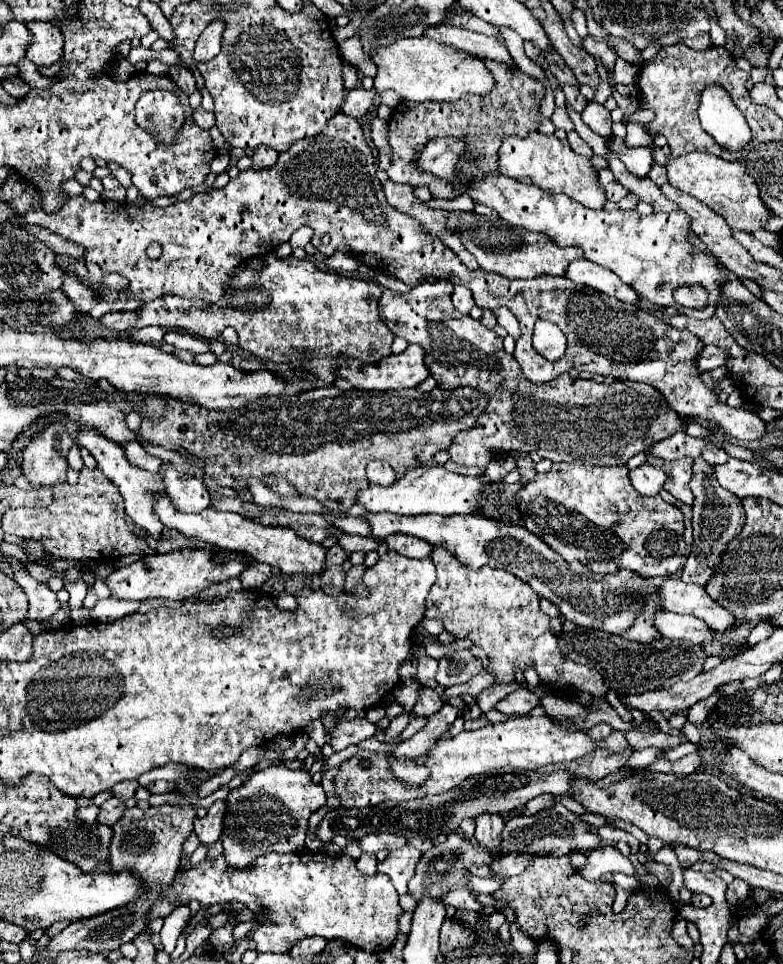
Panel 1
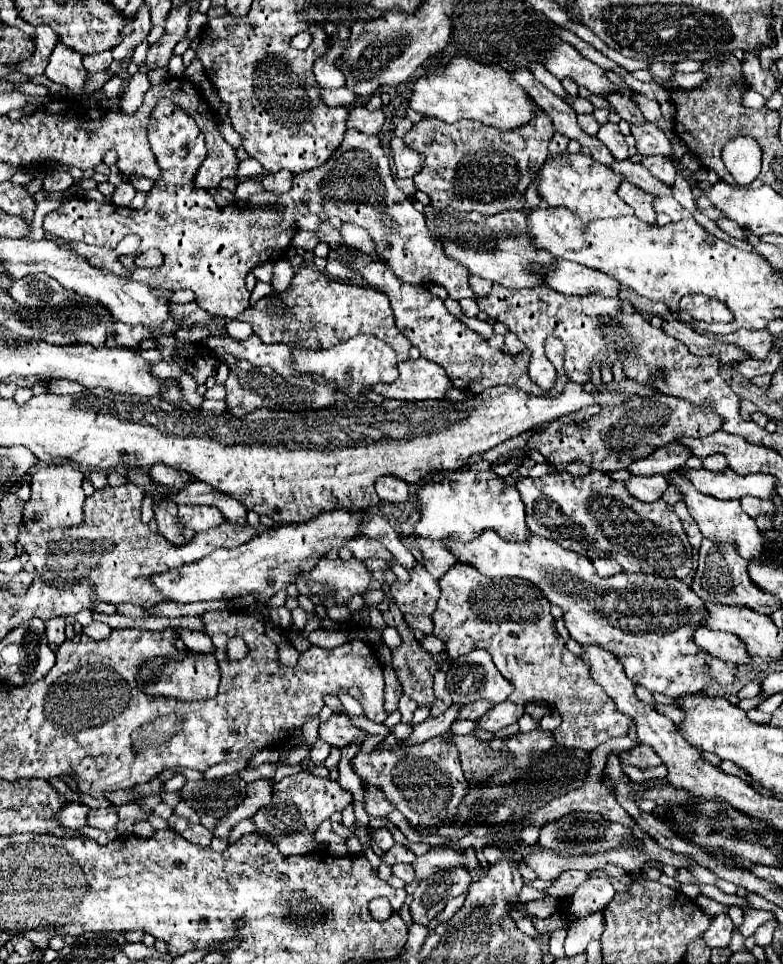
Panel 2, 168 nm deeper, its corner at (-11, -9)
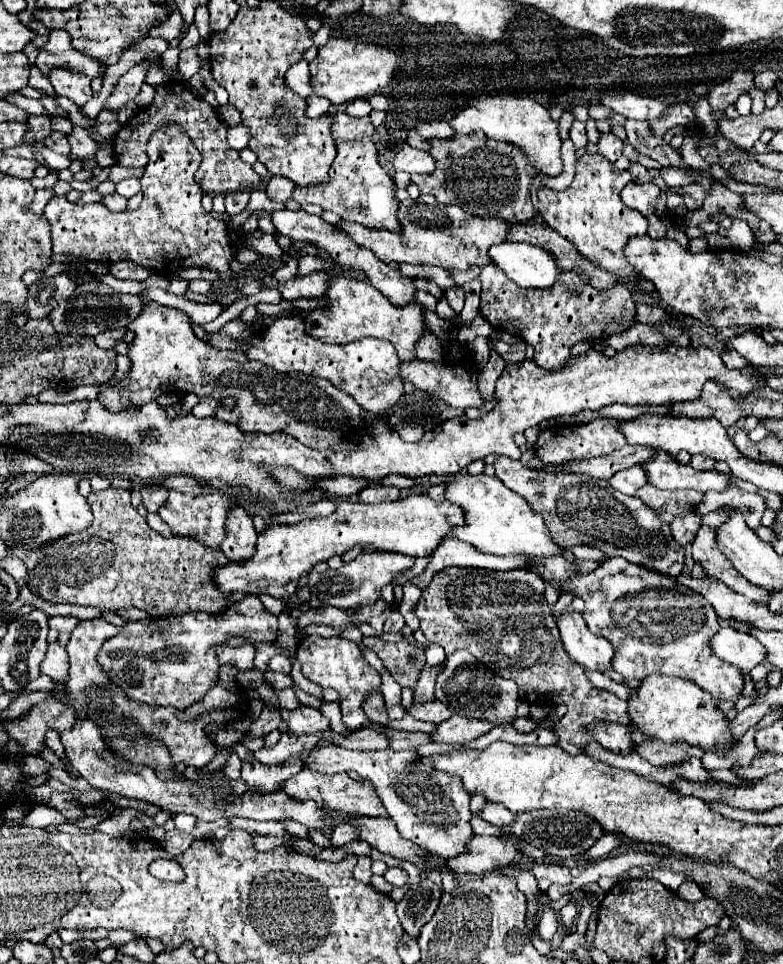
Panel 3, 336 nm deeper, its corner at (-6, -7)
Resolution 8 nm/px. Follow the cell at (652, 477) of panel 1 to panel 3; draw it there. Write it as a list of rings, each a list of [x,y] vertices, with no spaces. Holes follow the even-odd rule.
[[[630,467],[626,471],[618,471],[616,475],[612,475],[608,483],[624,495],[636,495],[636,491],[648,483],[648,473],[642,467]]]

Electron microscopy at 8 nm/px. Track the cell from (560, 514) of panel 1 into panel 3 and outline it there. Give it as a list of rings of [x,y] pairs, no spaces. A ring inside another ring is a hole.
[[[504,455],[498,457],[498,461],[494,463],[496,467],[496,477],[510,489],[514,489],[520,497],[526,499],[526,503],[544,519],[546,529],[550,531],[552,541],[562,547],[562,549],[572,549],[574,545],[594,545],[598,549],[602,549],[608,557],[620,555],[630,563],[654,569],[658,573],[670,575],[670,577],[678,577],[682,573],[684,567],[684,549],[676,543],[670,525],[666,521],[660,519],[660,513],[650,509],[642,499],[638,497],[628,497],[622,495],[620,491],[614,491],[614,487],[604,481],[604,479],[592,479],[590,475],[576,475],[576,473],[568,473],[568,475],[552,475],[546,471],[536,471],[536,469],[528,469],[524,467],[520,461],[512,461],[506,459]]]

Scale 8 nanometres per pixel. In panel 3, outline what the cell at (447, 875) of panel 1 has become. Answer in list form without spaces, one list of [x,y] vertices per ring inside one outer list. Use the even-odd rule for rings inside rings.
[[[422,879],[418,885],[412,885],[412,889],[406,891],[404,899],[398,903],[398,919],[408,935],[418,937],[420,929],[432,919],[434,911],[440,905],[442,889],[438,885],[432,885],[432,881]]]

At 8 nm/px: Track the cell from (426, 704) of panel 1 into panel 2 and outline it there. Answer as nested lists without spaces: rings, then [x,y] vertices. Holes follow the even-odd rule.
[[[401,643],[399,647],[391,649],[393,657],[393,669],[397,673],[399,683],[403,685],[403,695],[417,701],[417,705],[433,705],[433,675],[439,671],[439,665],[433,661],[431,653],[423,651],[419,643]]]

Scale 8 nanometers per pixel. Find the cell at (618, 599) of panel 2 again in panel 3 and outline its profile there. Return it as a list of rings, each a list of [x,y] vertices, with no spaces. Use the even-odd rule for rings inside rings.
[[[560,555],[550,557],[530,557],[530,565],[534,565],[534,573],[538,573],[544,583],[558,587],[560,593],[572,593],[574,597],[582,597],[586,607],[582,612],[588,629],[594,635],[606,637],[614,645],[614,671],[618,671],[624,679],[646,679],[652,673],[658,675],[672,675],[680,679],[688,679],[700,689],[712,693],[718,701],[736,701],[744,687],[742,673],[730,665],[722,663],[714,653],[710,651],[708,643],[710,637],[720,629],[718,615],[714,607],[696,591],[692,591],[686,585],[680,585],[674,577],[666,577],[658,571],[646,569],[642,565],[634,565],[622,557],[610,557],[604,563],[600,563],[594,571],[582,573],[576,565],[576,561],[566,559]]]

